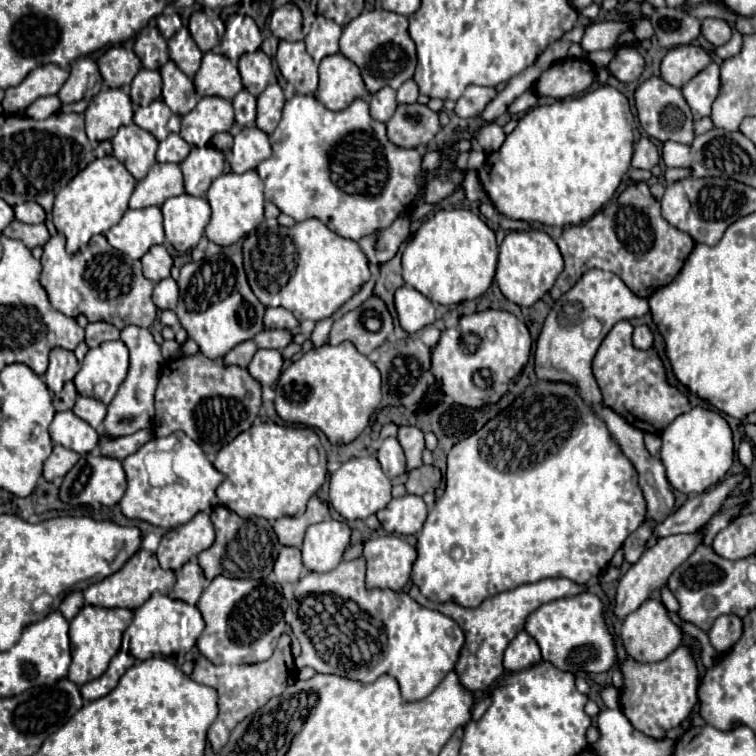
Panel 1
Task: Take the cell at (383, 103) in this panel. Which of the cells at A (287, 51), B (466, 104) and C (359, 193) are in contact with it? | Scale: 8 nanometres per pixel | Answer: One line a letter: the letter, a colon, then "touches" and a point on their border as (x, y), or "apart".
A: apart
B: apart
C: touches (372, 116)

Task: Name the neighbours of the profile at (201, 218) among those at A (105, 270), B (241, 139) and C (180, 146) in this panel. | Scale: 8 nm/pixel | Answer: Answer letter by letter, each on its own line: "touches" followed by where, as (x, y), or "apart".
A: apart
B: apart
C: apart

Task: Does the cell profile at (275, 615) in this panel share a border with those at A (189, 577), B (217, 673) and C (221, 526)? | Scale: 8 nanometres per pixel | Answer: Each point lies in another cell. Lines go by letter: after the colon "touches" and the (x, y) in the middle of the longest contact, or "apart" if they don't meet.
A: touches (201, 593)
B: touches (243, 664)
C: touches (237, 577)

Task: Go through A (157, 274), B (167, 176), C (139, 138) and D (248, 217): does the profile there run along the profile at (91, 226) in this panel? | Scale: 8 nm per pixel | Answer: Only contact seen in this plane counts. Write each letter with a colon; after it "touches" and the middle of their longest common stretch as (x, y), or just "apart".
A: apart
B: touches (131, 195)
C: touches (125, 166)
D: apart

